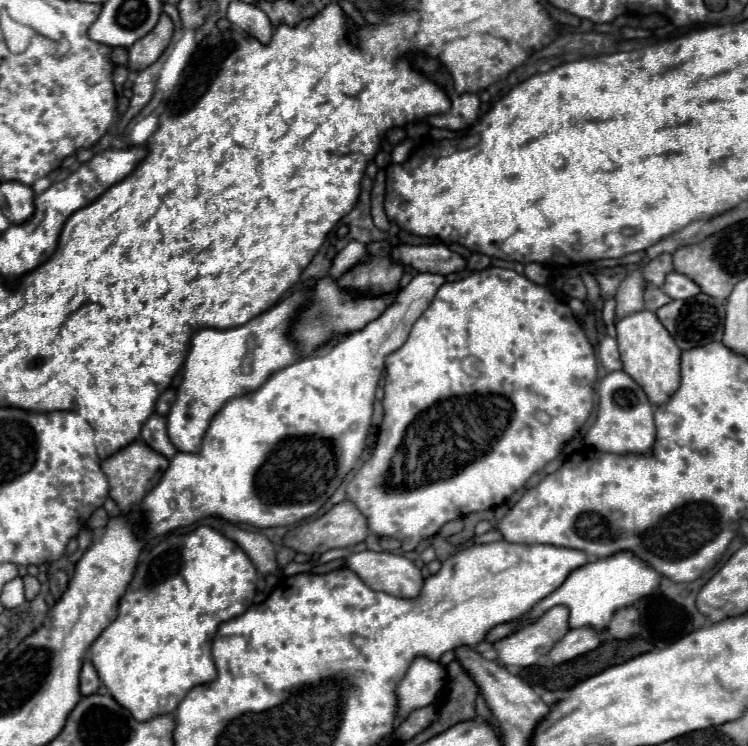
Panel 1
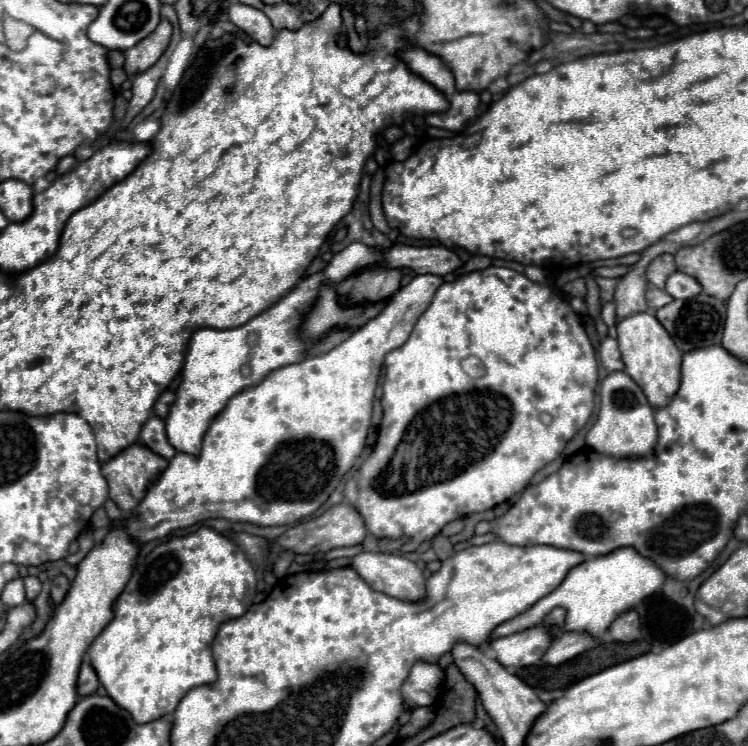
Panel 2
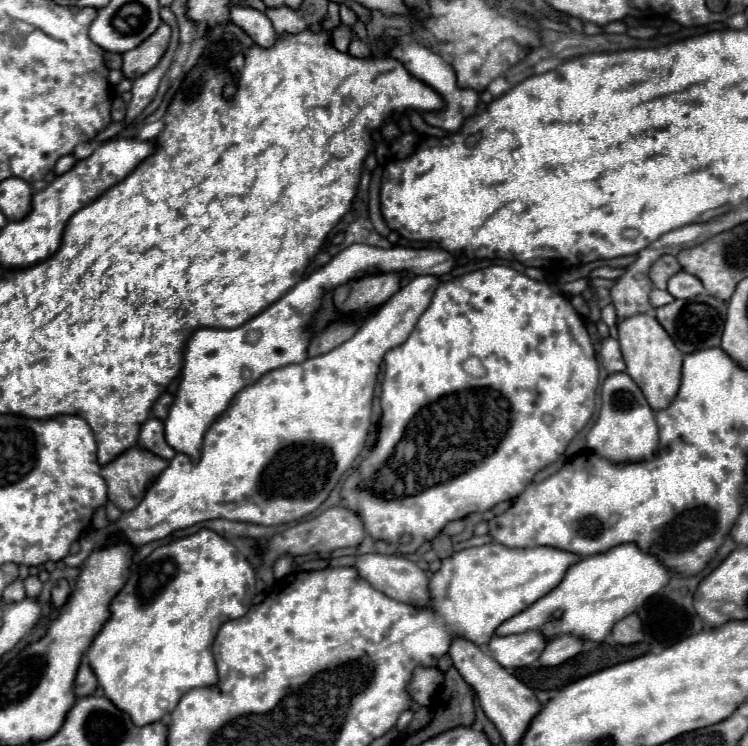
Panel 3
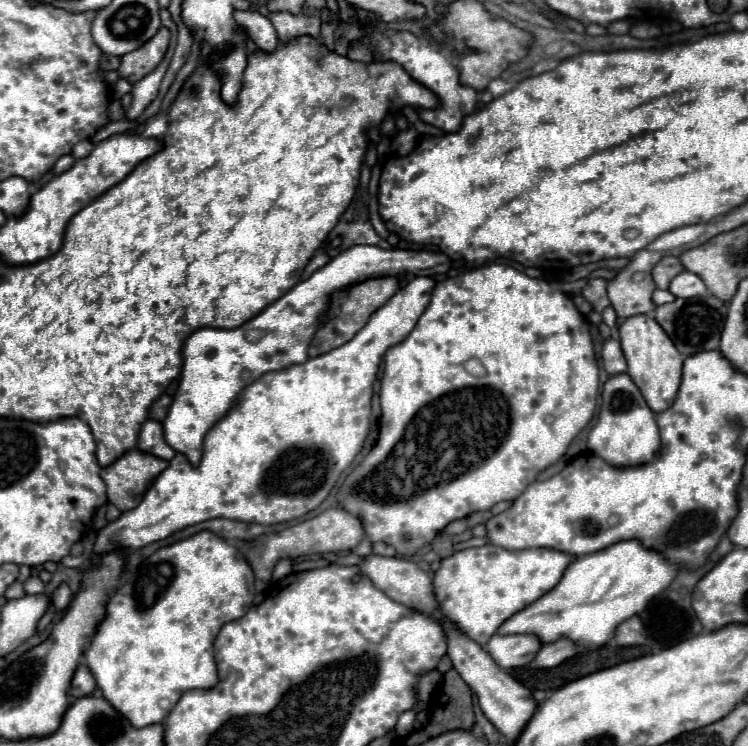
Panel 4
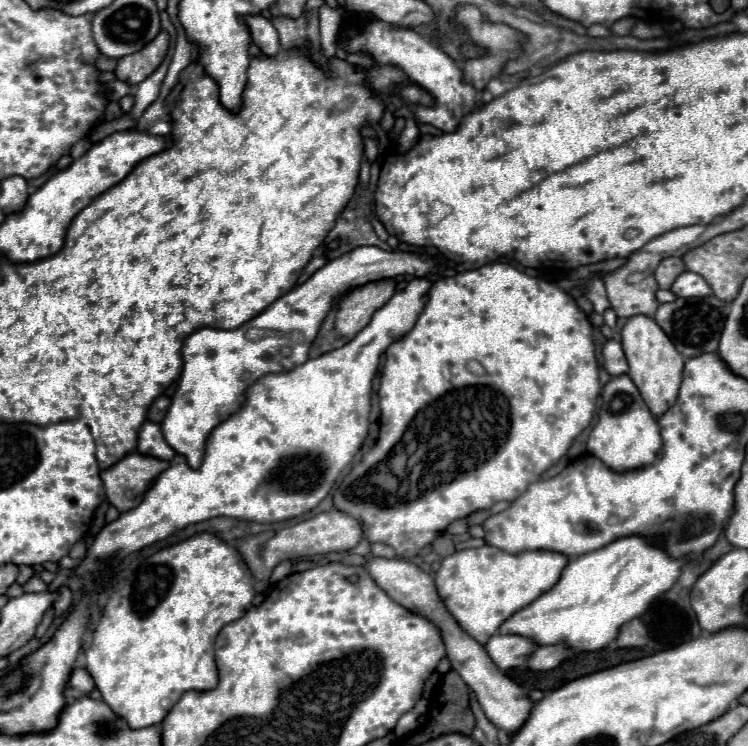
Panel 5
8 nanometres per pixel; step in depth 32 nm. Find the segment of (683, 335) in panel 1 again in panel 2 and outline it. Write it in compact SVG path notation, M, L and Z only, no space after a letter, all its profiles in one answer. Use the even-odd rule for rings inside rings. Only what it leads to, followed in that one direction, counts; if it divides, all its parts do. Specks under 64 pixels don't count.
M702 292L690 300L672 300L670 304L656 310L656 318L668 330L668 334L672 336L676 346L682 352L688 352L688 350L710 346L710 344L720 344L722 328L724 328L724 314L722 314L724 308L726 306L722 300L716 300Z

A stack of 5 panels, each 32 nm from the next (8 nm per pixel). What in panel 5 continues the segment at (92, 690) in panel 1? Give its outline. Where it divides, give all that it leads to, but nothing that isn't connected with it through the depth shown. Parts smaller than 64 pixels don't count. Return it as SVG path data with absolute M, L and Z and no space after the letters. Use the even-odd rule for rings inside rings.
M76 668L70 676L70 682L68 682L68 688L66 688L66 698L68 700L74 700L74 698L82 698L86 694L90 694L94 690L94 680L92 676L88 674L86 668Z

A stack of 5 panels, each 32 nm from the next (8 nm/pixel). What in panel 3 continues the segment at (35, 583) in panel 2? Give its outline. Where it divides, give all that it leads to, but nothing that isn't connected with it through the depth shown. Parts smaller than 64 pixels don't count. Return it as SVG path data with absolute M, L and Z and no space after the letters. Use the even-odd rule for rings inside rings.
M28 576L24 580L24 588L26 588L28 598L36 598L42 592L42 582L38 580L38 576Z

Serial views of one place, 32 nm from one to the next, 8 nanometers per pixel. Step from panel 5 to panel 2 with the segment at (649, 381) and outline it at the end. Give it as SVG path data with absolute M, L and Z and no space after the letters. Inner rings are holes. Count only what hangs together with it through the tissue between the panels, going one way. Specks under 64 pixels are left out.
M638 312L618 322L618 344L624 360L624 372L644 388L648 402L654 408L660 408L672 400L680 386L680 364L682 352L676 348L674 340L664 332L664 326L656 320L652 312Z

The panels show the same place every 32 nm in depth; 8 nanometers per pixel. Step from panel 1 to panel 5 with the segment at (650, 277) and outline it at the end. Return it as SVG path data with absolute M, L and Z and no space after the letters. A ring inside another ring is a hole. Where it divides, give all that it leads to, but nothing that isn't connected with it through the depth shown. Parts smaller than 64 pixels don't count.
M668 256L668 258L664 258L664 260L658 264L658 268L654 270L654 278L656 278L658 286L666 290L666 288L672 286L672 280L674 280L680 272L684 272L684 270L686 270L686 268L684 268L682 258Z

